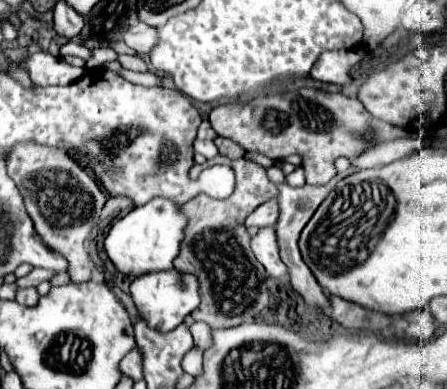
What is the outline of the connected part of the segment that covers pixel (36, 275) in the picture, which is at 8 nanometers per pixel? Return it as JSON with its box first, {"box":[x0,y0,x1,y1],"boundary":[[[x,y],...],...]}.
{"box":[16,269,54,289],"boundary":[[[32,269],[26,277],[16,279],[16,287],[18,287],[18,289],[24,289],[24,287],[36,287],[38,283],[48,281],[52,275],[54,275],[54,273],[52,273],[52,271],[46,271],[46,269]]]}

